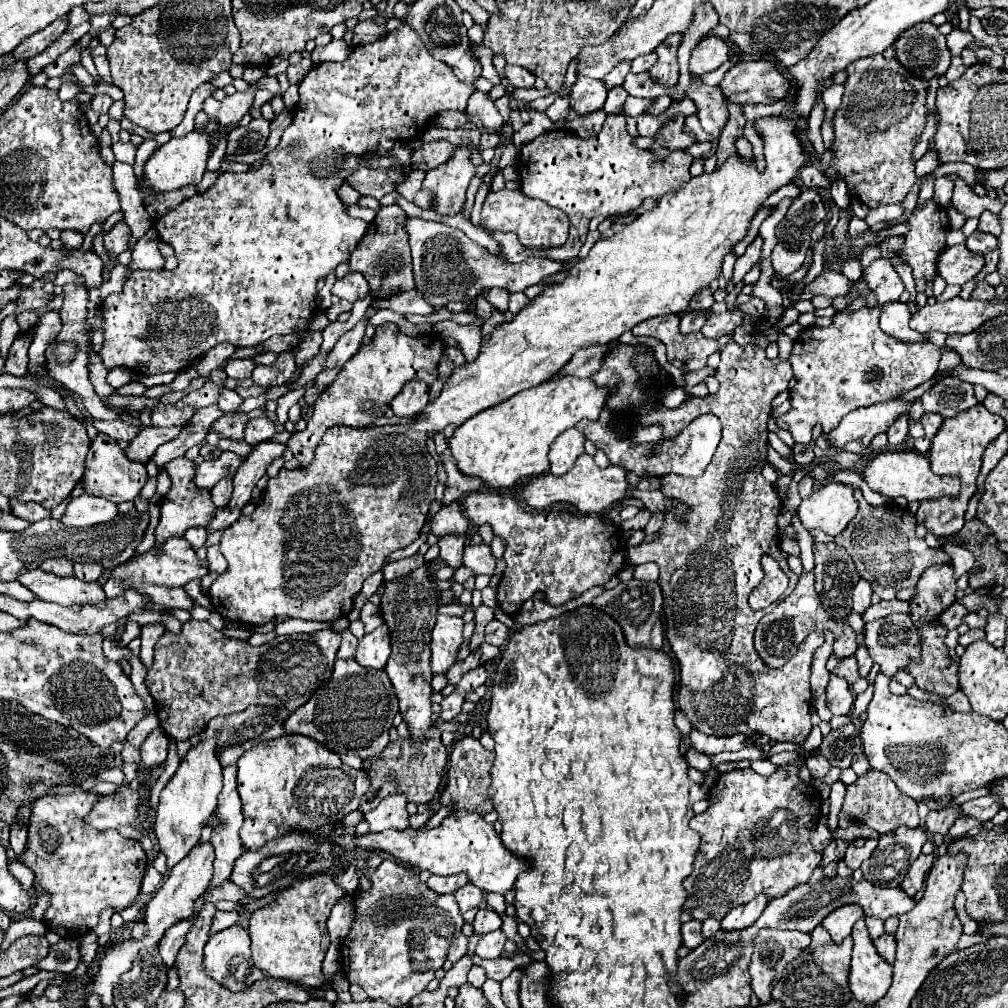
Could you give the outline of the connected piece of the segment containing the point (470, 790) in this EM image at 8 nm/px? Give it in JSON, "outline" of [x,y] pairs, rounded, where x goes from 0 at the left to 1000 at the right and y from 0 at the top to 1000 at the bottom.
{"outline":[[[469,730],[453,732],[449,746],[445,748],[445,766],[443,766],[443,780],[438,788],[438,800],[449,800],[449,806],[461,802],[465,806],[475,806],[481,810],[489,804],[489,796],[485,792],[485,778],[487,778],[487,760],[489,760],[489,746],[481,744],[477,736]]]}

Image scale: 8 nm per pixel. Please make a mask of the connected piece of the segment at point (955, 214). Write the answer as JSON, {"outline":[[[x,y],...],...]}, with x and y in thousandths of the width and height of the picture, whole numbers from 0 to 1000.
{"outline":[[[945,202],[939,204],[939,212],[941,212],[941,218],[943,218],[943,226],[945,226],[945,228],[953,228],[955,222],[959,220],[959,214],[953,212]]]}

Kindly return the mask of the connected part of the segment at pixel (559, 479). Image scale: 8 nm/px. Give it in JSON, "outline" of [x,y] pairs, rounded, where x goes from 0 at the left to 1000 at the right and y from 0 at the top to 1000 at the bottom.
{"outline":[[[578,450],[572,454],[570,462],[559,472],[537,470],[537,472],[527,474],[517,484],[517,492],[519,492],[519,498],[523,498],[533,508],[547,506],[553,500],[566,500],[576,510],[596,510],[596,508],[606,506],[606,502],[614,500],[620,494],[620,490],[624,486],[624,480],[620,478],[620,470],[622,470],[622,466],[616,462],[594,464],[584,450]]]}

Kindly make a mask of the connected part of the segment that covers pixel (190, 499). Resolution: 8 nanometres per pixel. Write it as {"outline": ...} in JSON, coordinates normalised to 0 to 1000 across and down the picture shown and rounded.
{"outline":[[[184,452],[180,454],[174,454],[170,456],[164,466],[168,468],[170,476],[172,476],[172,482],[170,486],[166,488],[166,492],[162,494],[162,500],[160,500],[160,516],[158,516],[158,522],[154,526],[154,532],[156,532],[156,542],[160,542],[160,538],[164,538],[166,534],[174,534],[174,532],[182,532],[186,524],[189,522],[205,522],[209,512],[211,512],[211,498],[207,496],[207,486],[199,488],[199,486],[193,486],[191,484],[191,468],[193,468],[193,460],[189,456],[186,456]]]}

